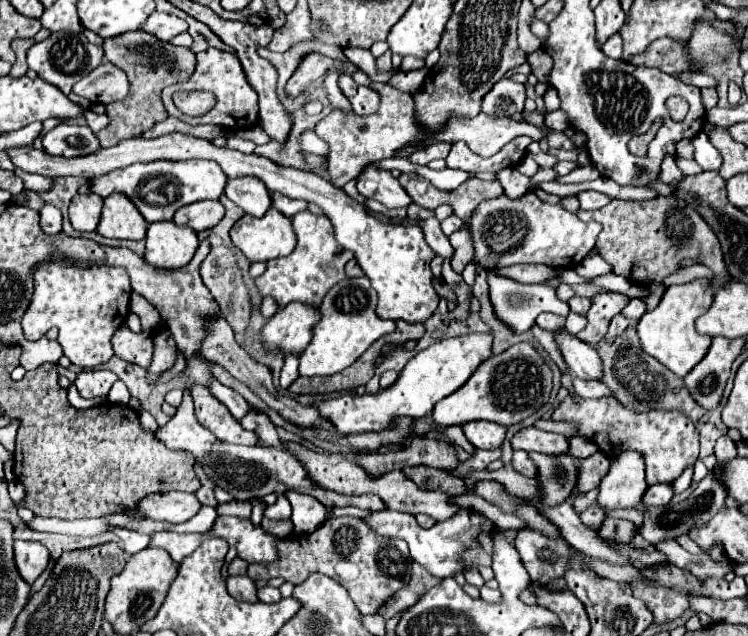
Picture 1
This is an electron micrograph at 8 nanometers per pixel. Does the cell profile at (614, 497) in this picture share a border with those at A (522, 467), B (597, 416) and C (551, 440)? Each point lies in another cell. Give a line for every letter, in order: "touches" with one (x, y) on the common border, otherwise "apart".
A: apart
B: touches (643, 460)
C: apart

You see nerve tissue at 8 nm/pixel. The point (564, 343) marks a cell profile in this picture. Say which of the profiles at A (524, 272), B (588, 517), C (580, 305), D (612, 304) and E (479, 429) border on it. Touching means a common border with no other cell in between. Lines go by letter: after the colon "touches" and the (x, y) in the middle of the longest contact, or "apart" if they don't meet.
A: apart
B: apart
C: apart
D: touches (584, 341)
E: apart

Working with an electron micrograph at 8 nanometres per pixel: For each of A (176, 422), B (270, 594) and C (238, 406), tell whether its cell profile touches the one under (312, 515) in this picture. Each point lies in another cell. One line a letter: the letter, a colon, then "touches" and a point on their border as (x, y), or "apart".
A: touches (293, 490)
B: apart
C: apart

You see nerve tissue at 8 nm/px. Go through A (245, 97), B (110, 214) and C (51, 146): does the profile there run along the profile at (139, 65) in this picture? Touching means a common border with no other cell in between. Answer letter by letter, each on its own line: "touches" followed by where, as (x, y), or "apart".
A: touches (176, 83)
B: apart
C: touches (99, 140)

